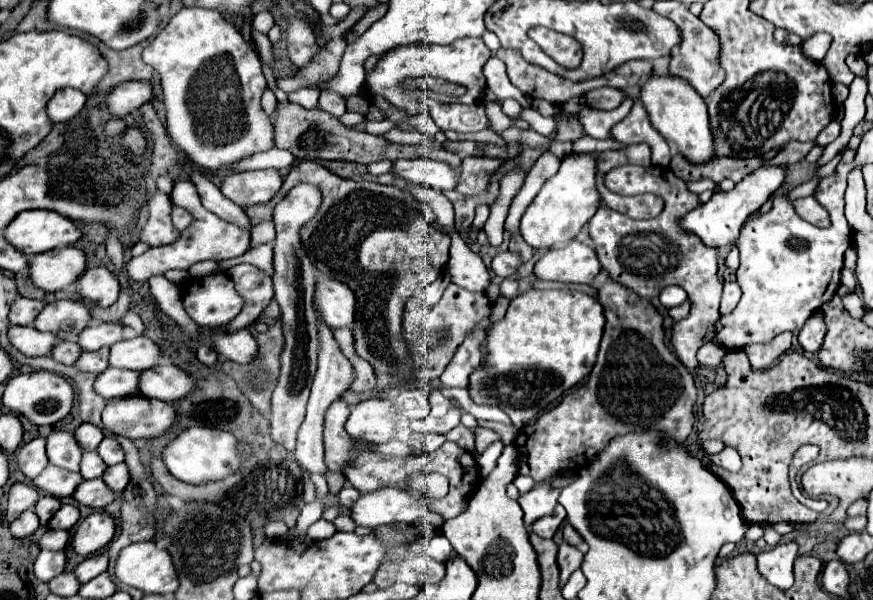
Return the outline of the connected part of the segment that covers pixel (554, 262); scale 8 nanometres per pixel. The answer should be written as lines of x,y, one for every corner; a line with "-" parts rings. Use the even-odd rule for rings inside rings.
572,240
560,250
548,250
534,266
536,278
566,284
592,284
600,270
602,266
596,252
578,240

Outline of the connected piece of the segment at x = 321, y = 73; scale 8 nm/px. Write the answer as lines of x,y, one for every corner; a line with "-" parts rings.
338,36
338,38
328,40
326,47
321,47
318,56
312,60
312,66
302,68
298,76
280,78
278,80
278,86
284,92
292,92
296,88
310,86
314,82
326,82
326,80
330,80
338,72
338,66
340,66
340,60
342,60
342,54
344,54
346,44
348,42
346,42
344,36

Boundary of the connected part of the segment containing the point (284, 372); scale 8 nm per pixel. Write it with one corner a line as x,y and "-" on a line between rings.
298,184
288,192
288,196
274,210
274,226
276,226
276,246
274,246
274,292
276,302
282,310
282,330
286,338
286,346
282,350
280,362
280,378
272,394
272,420
270,420
270,436
276,444
286,450
294,450
296,434
306,416
306,402
310,396
312,378
316,374
316,356
318,356
318,328
316,328
316,312
312,308
314,284
316,284
316,268
308,260
302,244
300,244
300,228
316,214
320,208
322,194
312,184

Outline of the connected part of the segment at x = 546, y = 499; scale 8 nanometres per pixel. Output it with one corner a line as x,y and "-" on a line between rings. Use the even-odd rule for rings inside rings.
544,486
544,488
536,488
518,498
518,504
524,510
526,528
530,528
532,522
536,522
538,518
552,514
554,506
558,504
558,494
560,494
560,490
552,490
552,488

